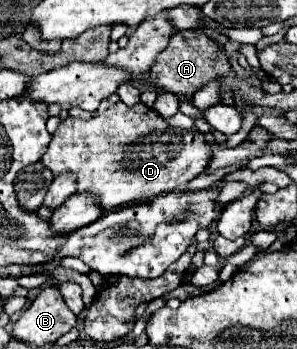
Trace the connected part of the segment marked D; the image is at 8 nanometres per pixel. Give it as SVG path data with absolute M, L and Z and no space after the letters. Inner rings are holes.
M123 102L111 104L103 114L93 116L91 120L73 118L67 116L61 120L59 128L53 134L53 140L49 144L49 150L41 158L41 162L57 176L65 172L73 172L77 176L77 190L79 192L93 192L99 200L103 210L113 210L117 206L127 206L129 202L149 202L151 198L183 190L189 180L199 176L211 162L211 148L199 130L181 130L171 128L153 108L147 108L143 104L127 106Z

